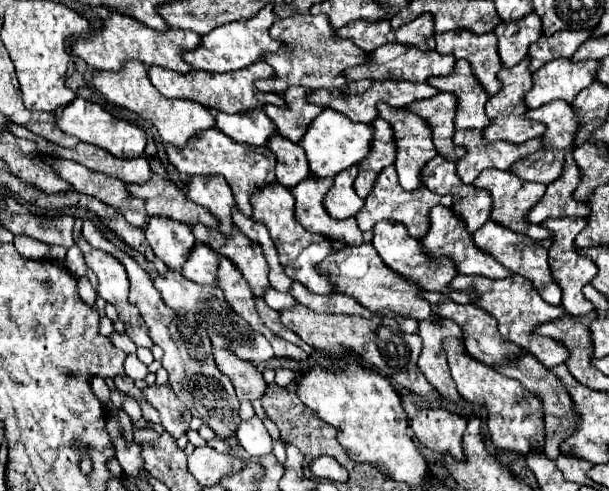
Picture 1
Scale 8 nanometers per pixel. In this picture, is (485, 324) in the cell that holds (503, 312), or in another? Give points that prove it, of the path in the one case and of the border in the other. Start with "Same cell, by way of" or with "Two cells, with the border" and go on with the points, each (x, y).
Two cells, with the border (474, 303), (478, 305), (478, 308), (485, 310), (496, 319), (500, 336), (505, 341), (519, 346), (524, 352)

